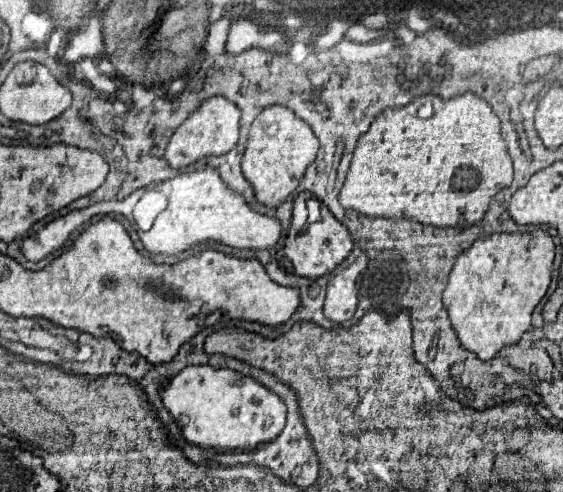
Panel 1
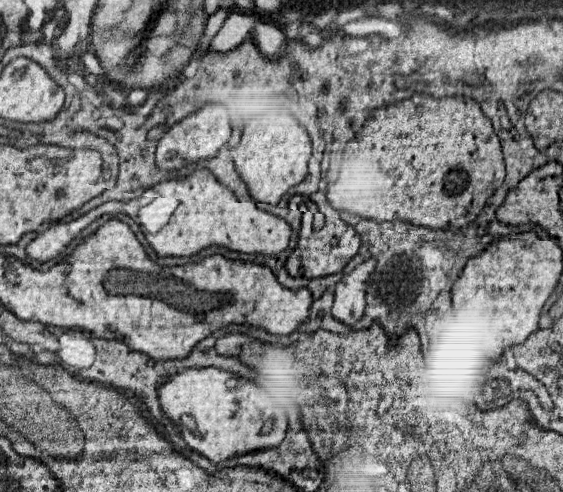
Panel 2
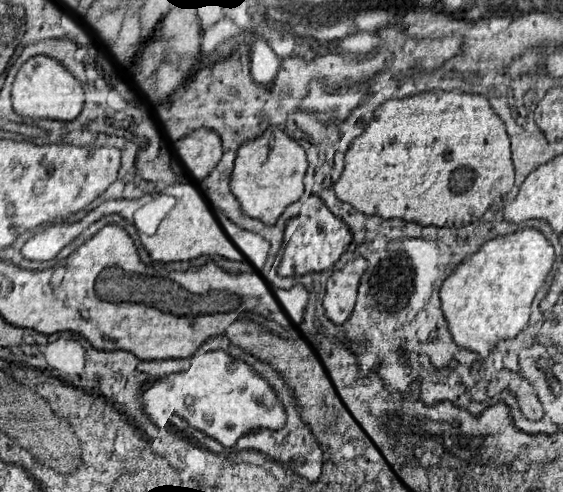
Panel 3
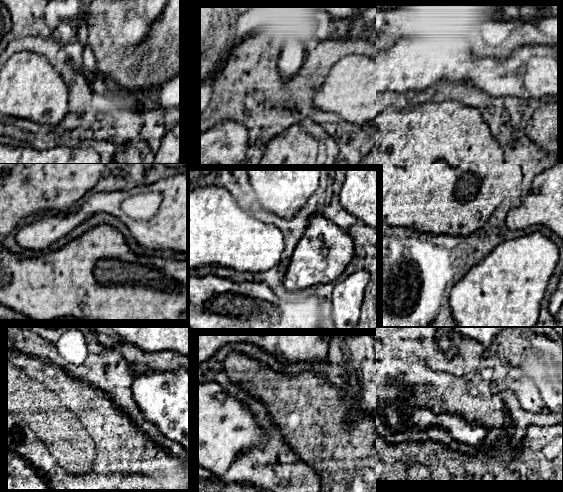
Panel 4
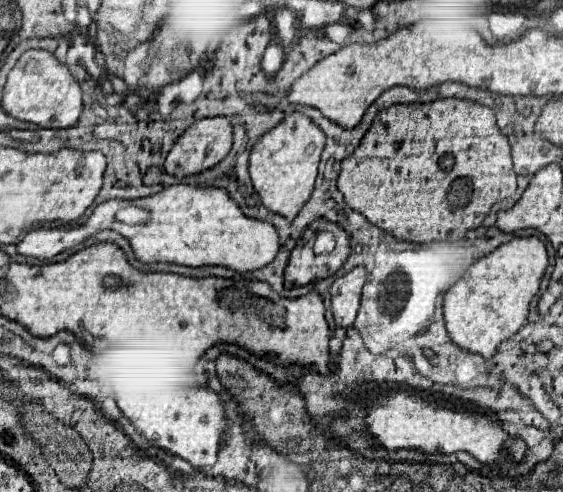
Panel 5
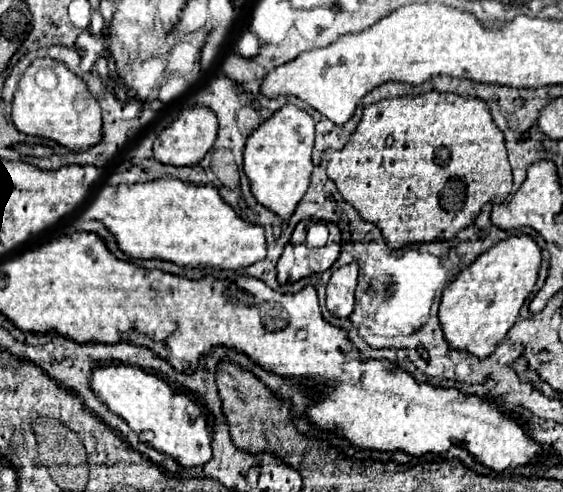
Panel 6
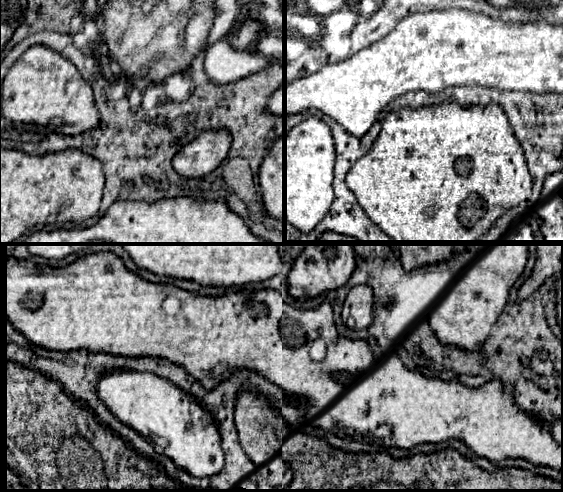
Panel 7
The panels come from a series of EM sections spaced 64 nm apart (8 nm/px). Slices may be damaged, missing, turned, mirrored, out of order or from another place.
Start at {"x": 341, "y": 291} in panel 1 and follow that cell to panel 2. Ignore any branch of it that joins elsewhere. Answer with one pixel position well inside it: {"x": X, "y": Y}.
{"x": 349, "y": 307}

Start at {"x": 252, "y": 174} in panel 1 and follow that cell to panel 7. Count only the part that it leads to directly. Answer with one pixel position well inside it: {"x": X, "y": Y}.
{"x": 299, "y": 180}

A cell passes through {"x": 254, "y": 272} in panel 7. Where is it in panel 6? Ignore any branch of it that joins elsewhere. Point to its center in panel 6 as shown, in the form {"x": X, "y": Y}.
{"x": 174, "y": 221}

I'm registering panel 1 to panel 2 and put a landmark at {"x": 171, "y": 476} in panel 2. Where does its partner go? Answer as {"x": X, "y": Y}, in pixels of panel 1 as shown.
{"x": 163, "y": 475}

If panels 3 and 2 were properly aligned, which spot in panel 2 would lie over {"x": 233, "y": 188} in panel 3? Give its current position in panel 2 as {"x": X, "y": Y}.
{"x": 240, "y": 169}

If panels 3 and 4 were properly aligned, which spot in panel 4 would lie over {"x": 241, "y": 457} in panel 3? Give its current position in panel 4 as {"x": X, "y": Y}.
{"x": 235, "y": 484}

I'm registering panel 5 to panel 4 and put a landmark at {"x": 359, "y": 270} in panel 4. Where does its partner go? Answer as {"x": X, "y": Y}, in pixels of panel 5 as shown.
{"x": 357, "y": 264}

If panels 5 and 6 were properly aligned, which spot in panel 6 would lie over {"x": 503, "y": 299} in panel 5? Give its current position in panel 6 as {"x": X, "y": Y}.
{"x": 501, "y": 297}

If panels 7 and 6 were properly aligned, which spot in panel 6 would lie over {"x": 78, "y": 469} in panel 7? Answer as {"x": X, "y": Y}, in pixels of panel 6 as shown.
{"x": 61, "y": 460}

